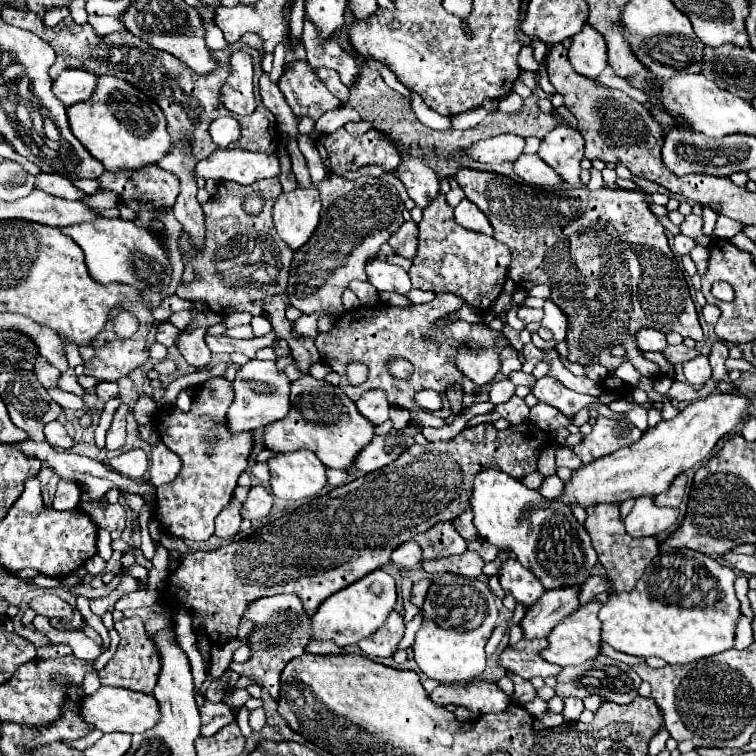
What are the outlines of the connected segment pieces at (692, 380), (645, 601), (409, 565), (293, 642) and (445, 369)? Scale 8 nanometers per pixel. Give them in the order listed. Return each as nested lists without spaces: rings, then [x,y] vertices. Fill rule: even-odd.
[[[696,356],[688,362],[684,362],[684,376],[688,380],[688,384],[692,384],[694,388],[700,388],[706,384],[706,380],[712,376],[712,368],[706,356]]]
[[[676,548],[660,552],[632,592],[612,592],[600,608],[602,642],[624,654],[658,656],[668,664],[688,664],[720,654],[734,644],[740,602],[734,594],[732,568],[702,552]]]
[[[414,540],[402,542],[394,552],[392,552],[392,562],[400,568],[400,570],[412,570],[416,568],[416,564],[422,562],[420,558],[420,546],[416,546]]]
[[[282,594],[282,596],[272,596],[272,598],[260,598],[252,606],[248,606],[248,614],[244,614],[246,620],[252,620],[258,628],[250,636],[250,648],[252,648],[252,658],[240,666],[232,664],[234,670],[238,670],[242,676],[248,676],[256,682],[260,682],[272,698],[278,698],[280,690],[280,674],[284,666],[304,654],[304,646],[310,642],[308,638],[308,618],[302,610],[300,598],[292,594]]]
[[[436,294],[436,298],[432,302],[408,304],[404,308],[388,306],[382,302],[380,302],[380,306],[372,306],[372,308],[356,308],[356,310],[346,312],[344,316],[340,316],[330,332],[318,334],[316,348],[320,352],[322,362],[326,362],[336,374],[342,376],[340,388],[352,402],[356,402],[366,390],[382,390],[382,392],[386,392],[390,406],[416,410],[418,404],[414,402],[414,394],[428,388],[428,390],[436,390],[444,400],[444,408],[440,412],[432,412],[432,414],[438,418],[446,418],[446,416],[452,416],[452,406],[450,406],[450,400],[446,398],[446,390],[452,384],[462,386],[462,392],[464,392],[460,412],[464,412],[466,408],[470,408],[476,402],[488,400],[488,392],[480,394],[478,398],[470,396],[472,390],[476,388],[476,384],[468,382],[468,378],[464,378],[464,374],[460,374],[456,370],[456,362],[454,362],[456,346],[458,344],[488,346],[488,342],[492,342],[492,338],[498,338],[502,334],[502,332],[494,332],[482,324],[470,324],[464,320],[454,320],[444,330],[436,328],[436,322],[454,314],[462,306],[464,306],[464,302],[460,298],[456,298],[454,294]],[[424,334],[428,334],[430,338],[424,338]],[[392,358],[404,358],[404,360],[412,362],[412,366],[414,366],[412,376],[406,380],[394,378],[388,370],[388,362]],[[352,360],[364,362],[370,368],[370,378],[362,386],[348,386],[348,382],[346,382],[346,364]]]

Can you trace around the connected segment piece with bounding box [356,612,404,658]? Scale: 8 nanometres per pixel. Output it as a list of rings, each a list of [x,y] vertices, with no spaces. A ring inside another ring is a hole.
[[[392,612],[386,622],[370,636],[360,640],[356,646],[370,658],[374,656],[392,656],[398,642],[402,640],[404,634],[404,622],[398,612]]]

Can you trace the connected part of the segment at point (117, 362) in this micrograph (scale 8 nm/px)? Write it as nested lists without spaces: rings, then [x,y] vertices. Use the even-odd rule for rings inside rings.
[[[126,306],[130,312],[134,312],[136,316],[138,316],[138,320],[140,320],[140,326],[138,326],[138,330],[136,330],[136,334],[132,336],[132,338],[126,338],[126,340],[122,340],[122,338],[118,338],[116,334],[114,334],[114,330],[112,330],[112,320],[114,320],[114,314],[112,314],[112,318],[108,320],[108,324],[106,324],[106,328],[96,336],[96,340],[92,340],[92,348],[94,348],[94,358],[92,360],[88,360],[88,362],[84,362],[84,374],[86,376],[94,376],[96,380],[108,380],[108,382],[116,382],[118,378],[122,378],[122,376],[126,376],[128,372],[132,372],[134,368],[140,368],[142,364],[146,364],[148,362],[148,350],[150,350],[150,346],[156,342],[156,326],[158,326],[158,322],[154,320],[154,316],[152,316],[152,312],[146,308],[146,306]]]

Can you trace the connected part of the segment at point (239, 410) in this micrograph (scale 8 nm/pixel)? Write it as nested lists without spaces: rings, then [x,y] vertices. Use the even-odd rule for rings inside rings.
[[[248,360],[236,372],[236,396],[226,412],[226,424],[232,434],[252,432],[264,428],[268,422],[276,422],[288,414],[290,406],[290,380],[284,372],[276,370],[274,360]]]

